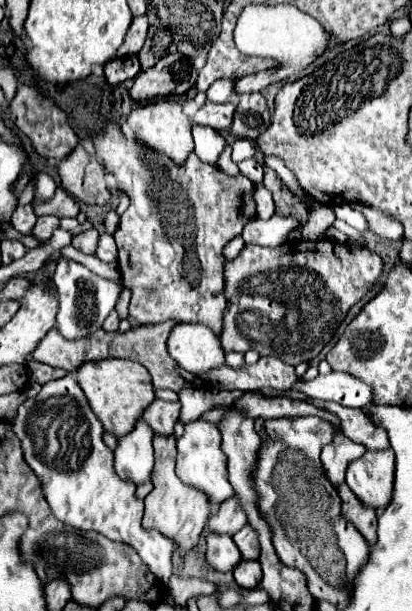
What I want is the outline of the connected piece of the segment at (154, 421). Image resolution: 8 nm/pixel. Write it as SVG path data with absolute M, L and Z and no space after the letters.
M155 400L145 412L143 420L153 428L155 434L173 434L173 426L179 420L179 402L165 402L165 400Z

